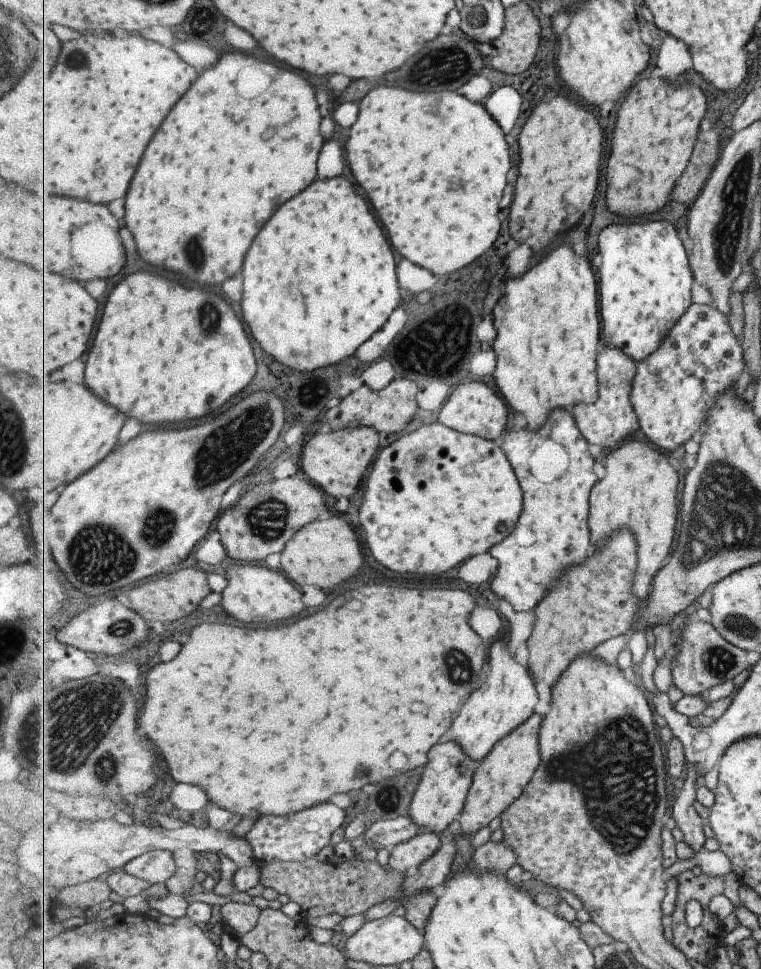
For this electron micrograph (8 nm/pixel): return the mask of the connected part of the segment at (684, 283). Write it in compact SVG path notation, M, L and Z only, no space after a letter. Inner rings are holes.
M665 221L611 226L599 240L603 266L601 274L601 318L605 322L607 344L625 351L635 362L645 361L660 349L681 317L692 308L694 272L689 255L673 224Z

